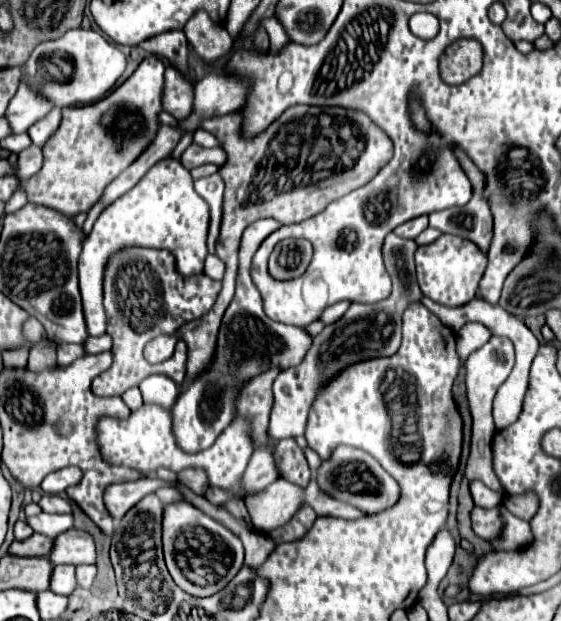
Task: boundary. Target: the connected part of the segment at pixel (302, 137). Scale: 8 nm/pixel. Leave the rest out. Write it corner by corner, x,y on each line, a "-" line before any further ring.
310,108
310,134
296,134
300,130
300,122
294,126
286,124
274,124
254,140
242,140
238,136
238,112
226,114
226,116
216,116
210,120
204,120
202,128
208,130
210,134
216,136
220,142
222,150
226,152
226,162
218,168
218,174
224,180
224,204
222,204
222,224
220,224
220,236
216,244
216,256
226,262
226,274
222,280
222,292
218,294
216,304
212,310
202,316
200,320
194,320
186,326
180,328
176,334
180,340
188,344
188,374
186,382
196,380
214,360
216,354
216,338
220,330
220,322
224,316
224,310
228,308
232,296
234,296
234,286
236,286
236,272
238,272
238,244
242,238
242,232
248,224
260,220
260,218
274,218
280,224
294,224
302,222
318,212
322,212
330,202
342,198
344,194
360,188
366,184
390,158
392,158
392,142
390,138
368,120
366,114
356,112
356,110
346,110
346,108

